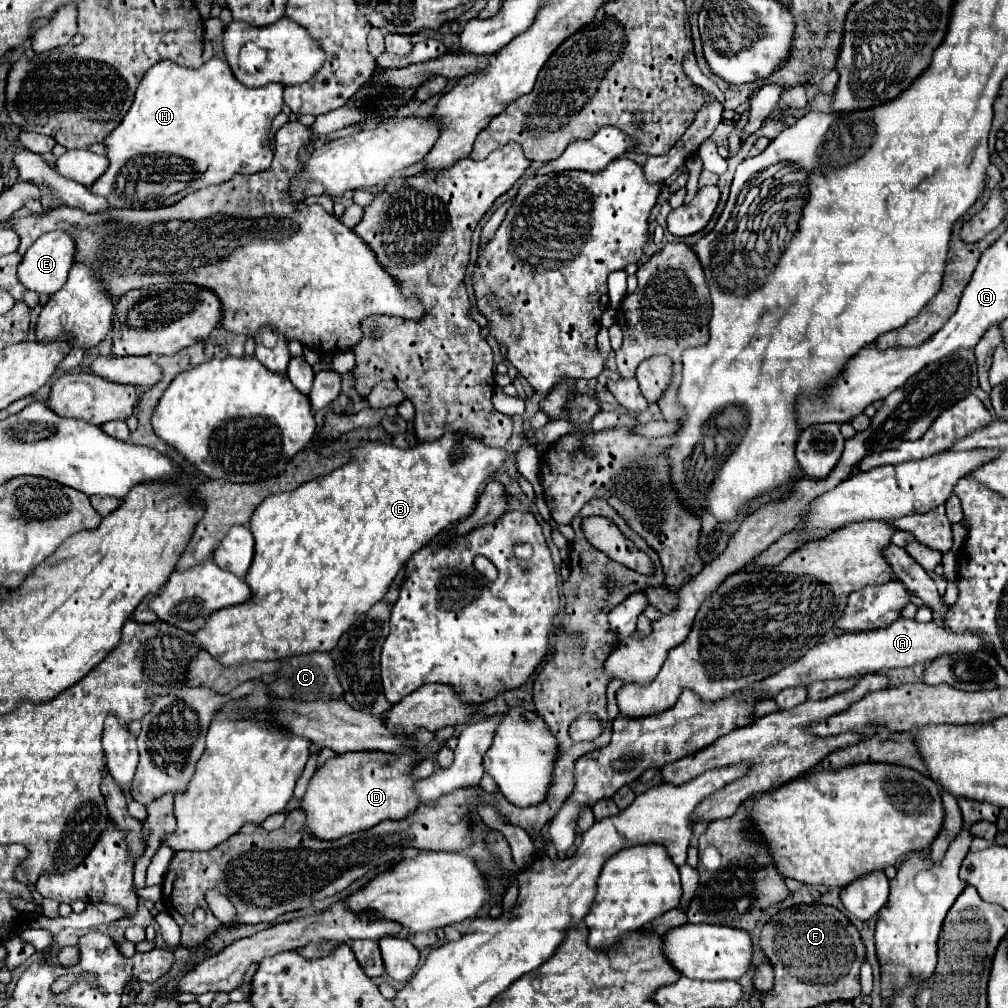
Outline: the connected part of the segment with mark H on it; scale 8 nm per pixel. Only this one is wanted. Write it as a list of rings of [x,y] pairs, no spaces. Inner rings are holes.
[[[212,58],[204,62],[198,70],[176,66],[170,60],[158,62],[144,74],[136,90],[134,104],[124,116],[124,120],[120,122],[120,126],[112,130],[112,134],[104,140],[110,166],[102,174],[102,178],[92,184],[90,190],[98,196],[104,196],[112,208],[140,208],[140,206],[156,208],[156,206],[176,204],[180,198],[192,194],[194,190],[200,190],[202,186],[222,184],[234,174],[254,174],[266,170],[272,162],[272,150],[270,146],[264,144],[264,140],[268,136],[272,120],[282,110],[284,104],[282,90],[284,86],[280,84],[266,84],[262,88],[252,88],[248,92],[248,88],[234,78],[228,62],[220,58]],[[166,156],[180,156],[192,162],[192,168],[186,168],[186,176],[184,176],[186,182],[180,176],[180,168],[168,168]],[[160,178],[176,182],[176,186],[184,190],[166,190],[168,186],[160,188],[158,184],[162,182]]]

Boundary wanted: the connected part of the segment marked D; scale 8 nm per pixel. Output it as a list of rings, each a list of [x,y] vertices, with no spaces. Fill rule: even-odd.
[[[348,752],[344,756],[336,756],[328,760],[318,772],[314,772],[300,804],[300,810],[304,810],[306,814],[306,830],[322,840],[336,840],[352,832],[368,830],[384,820],[408,818],[408,814],[420,806],[420,802],[416,802],[416,788],[414,788],[416,778],[412,776],[412,770],[414,770],[412,758],[396,758],[392,754],[388,756],[388,754],[370,754],[370,752],[366,754]]]

